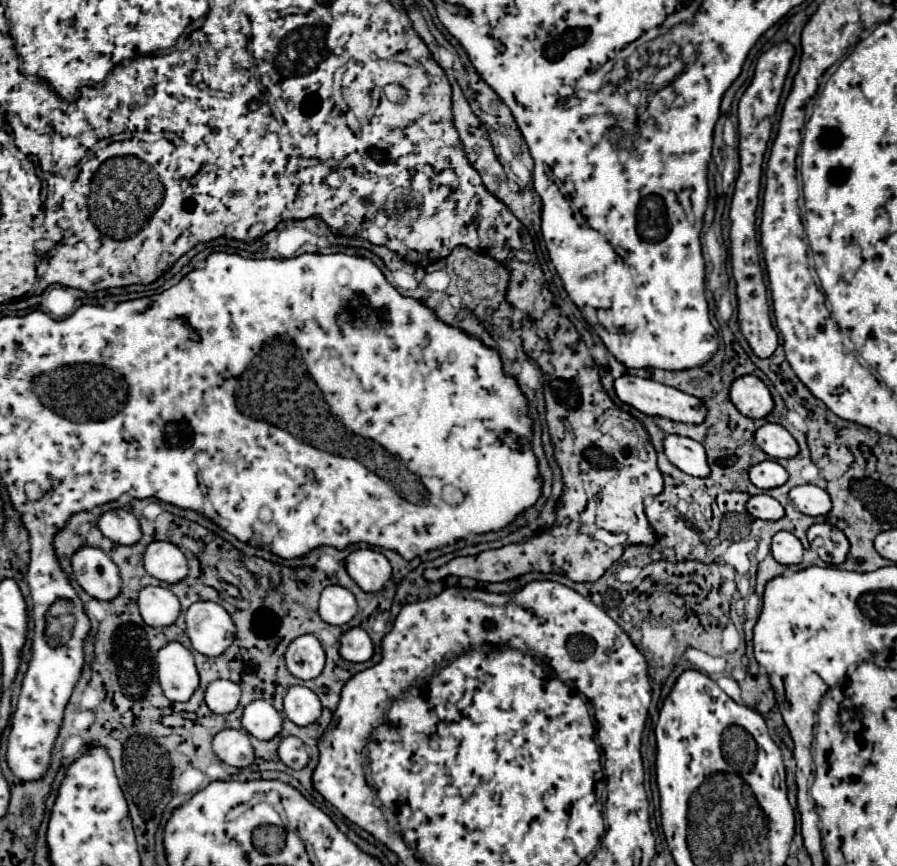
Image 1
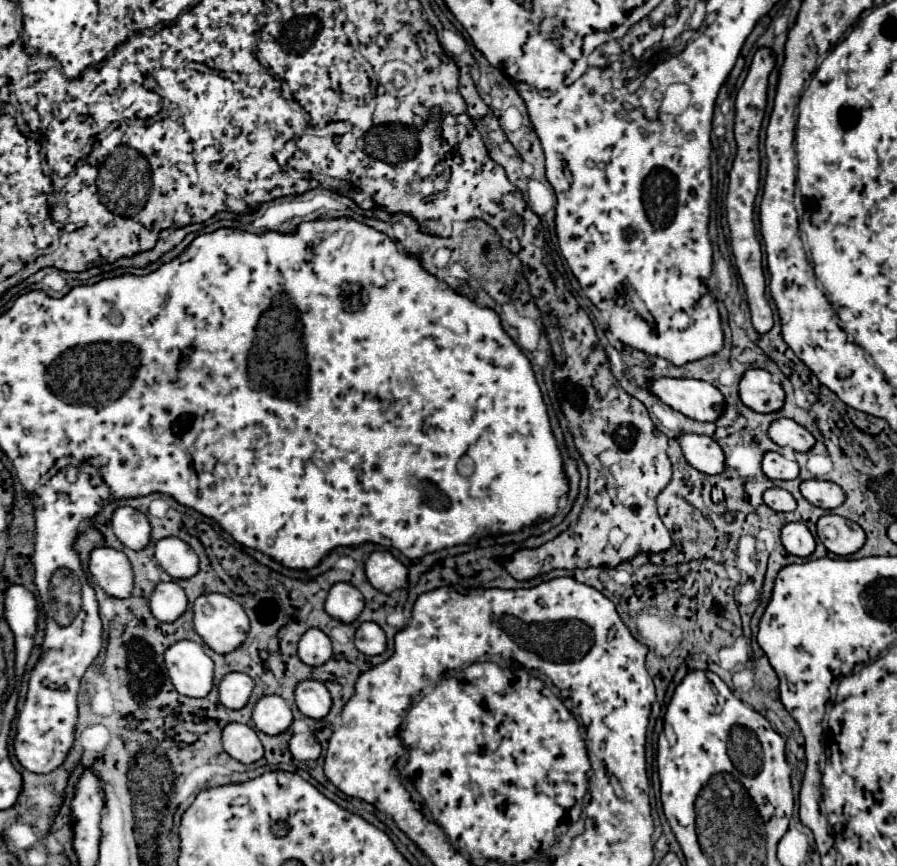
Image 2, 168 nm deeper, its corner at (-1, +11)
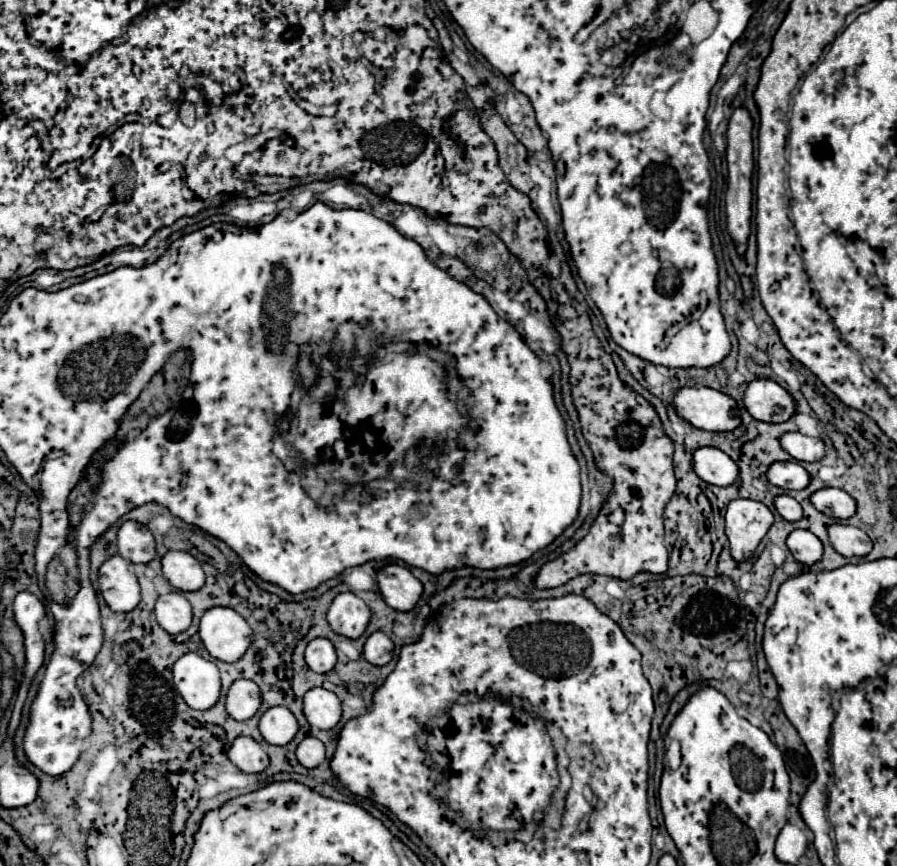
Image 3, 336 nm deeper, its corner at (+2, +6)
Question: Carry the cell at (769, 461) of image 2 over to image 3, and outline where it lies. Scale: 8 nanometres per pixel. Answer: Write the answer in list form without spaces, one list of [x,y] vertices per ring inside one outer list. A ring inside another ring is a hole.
[[[779,461],[767,469],[769,483],[783,489],[805,489],[809,485],[809,473],[793,461]]]

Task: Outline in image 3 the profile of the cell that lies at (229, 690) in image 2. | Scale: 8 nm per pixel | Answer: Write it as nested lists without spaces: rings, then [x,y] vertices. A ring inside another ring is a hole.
[[[237,679],[229,691],[227,691],[227,713],[237,719],[237,721],[245,721],[249,717],[253,717],[257,713],[261,705],[261,693],[259,687],[249,681],[249,679]]]

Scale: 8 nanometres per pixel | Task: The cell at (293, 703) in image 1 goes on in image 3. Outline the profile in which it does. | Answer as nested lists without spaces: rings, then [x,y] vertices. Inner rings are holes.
[[[313,687],[305,693],[303,713],[311,727],[331,729],[341,719],[341,701],[337,699],[335,693],[323,687]]]

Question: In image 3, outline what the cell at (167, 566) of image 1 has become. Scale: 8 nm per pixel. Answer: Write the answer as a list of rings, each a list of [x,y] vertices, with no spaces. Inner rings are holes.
[[[167,551],[161,557],[163,577],[179,591],[197,591],[205,583],[199,561],[185,551]]]

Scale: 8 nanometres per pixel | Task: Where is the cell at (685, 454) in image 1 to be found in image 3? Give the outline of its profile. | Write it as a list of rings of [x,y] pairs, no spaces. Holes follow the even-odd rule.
[[[699,447],[693,451],[693,469],[695,473],[711,485],[727,487],[735,483],[739,469],[735,461],[715,447]]]

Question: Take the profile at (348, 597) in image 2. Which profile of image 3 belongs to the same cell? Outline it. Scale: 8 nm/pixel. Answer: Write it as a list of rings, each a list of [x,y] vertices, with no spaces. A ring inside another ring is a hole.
[[[339,593],[327,611],[327,621],[331,629],[349,639],[359,637],[365,631],[369,617],[369,607],[353,593]]]

